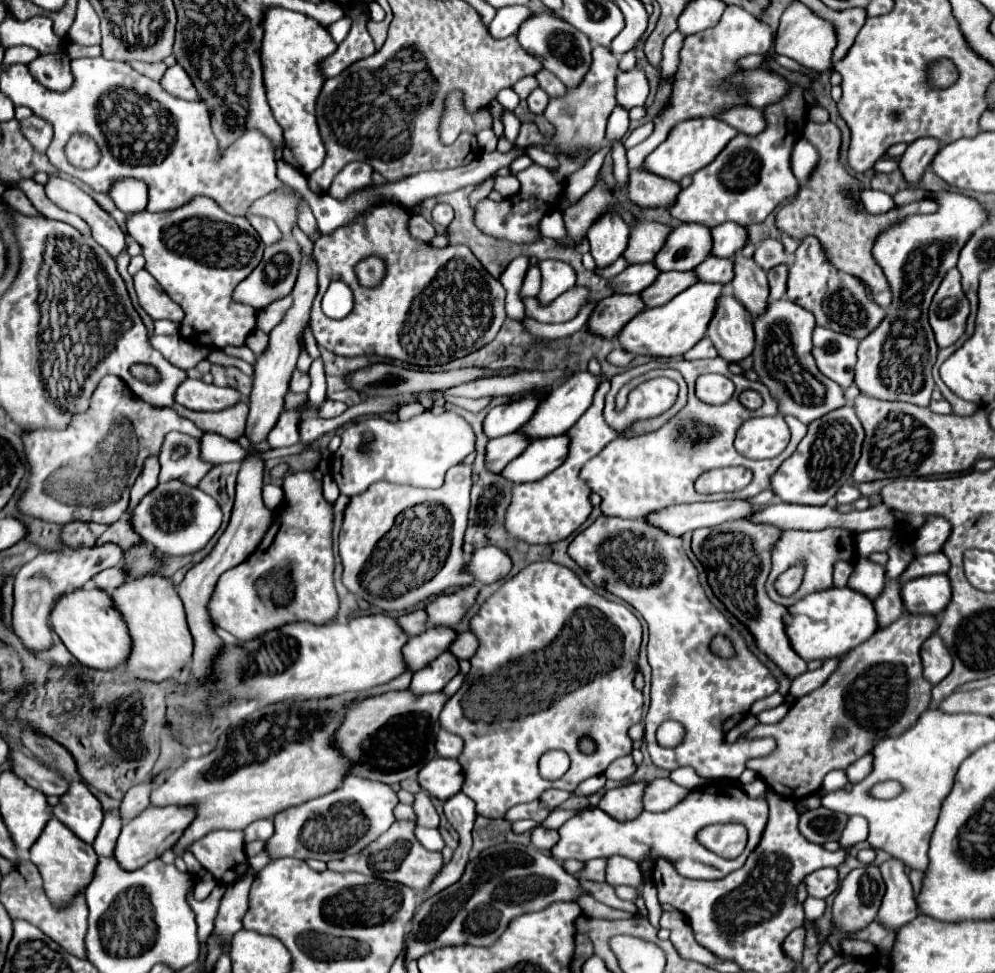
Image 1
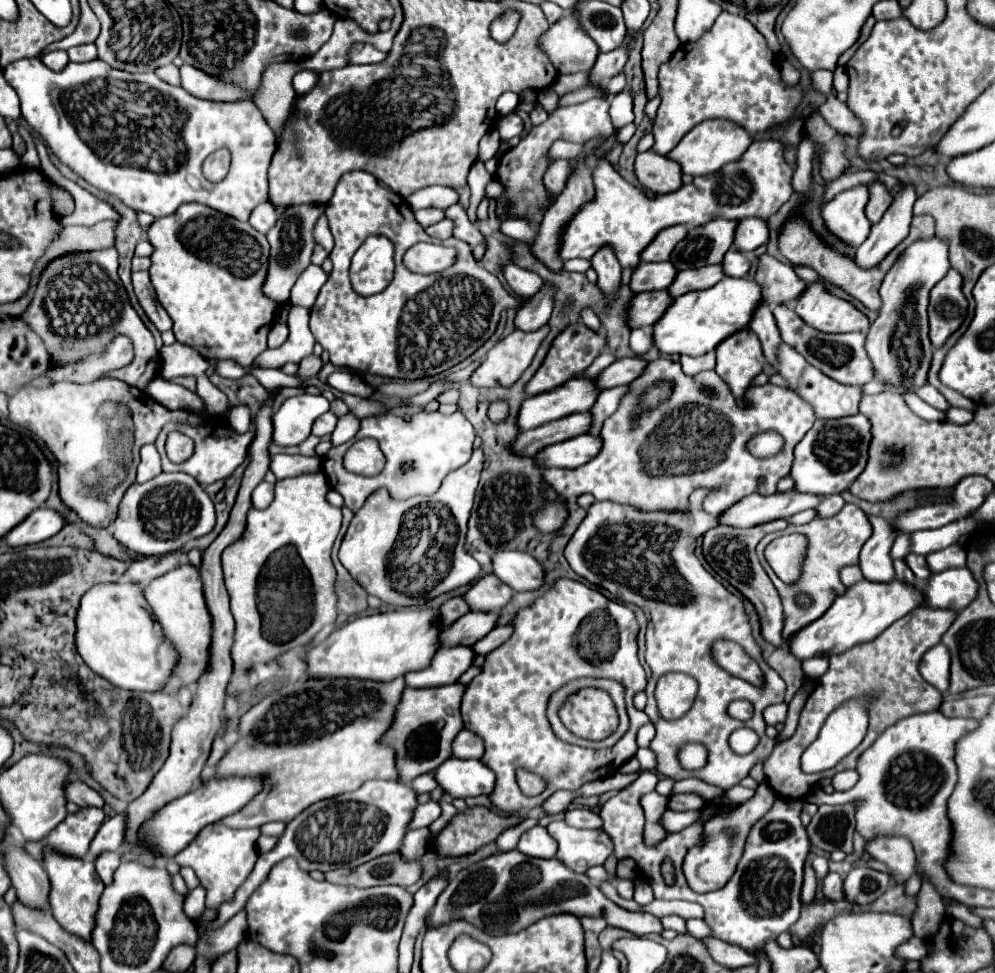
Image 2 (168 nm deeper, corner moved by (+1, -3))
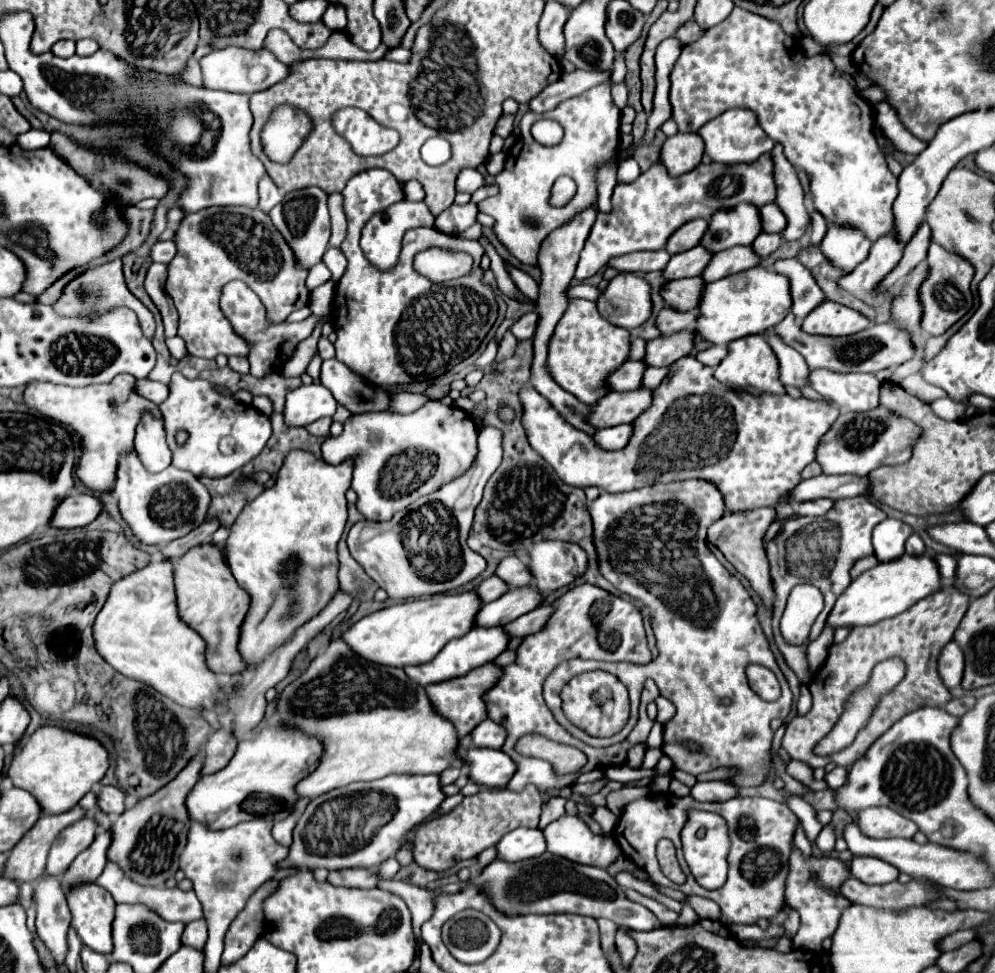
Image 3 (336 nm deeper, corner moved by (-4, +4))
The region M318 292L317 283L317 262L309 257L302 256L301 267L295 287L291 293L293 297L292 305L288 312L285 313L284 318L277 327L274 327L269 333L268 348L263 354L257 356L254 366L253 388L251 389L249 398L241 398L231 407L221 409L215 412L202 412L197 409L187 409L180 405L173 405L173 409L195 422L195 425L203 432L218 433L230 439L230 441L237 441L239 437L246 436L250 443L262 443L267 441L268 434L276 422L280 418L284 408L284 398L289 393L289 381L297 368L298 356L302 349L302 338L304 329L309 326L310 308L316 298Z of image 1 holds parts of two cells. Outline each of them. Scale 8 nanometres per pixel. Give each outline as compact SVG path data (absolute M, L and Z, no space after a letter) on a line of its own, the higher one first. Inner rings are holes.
M302 256L301 267L295 287L291 293L292 305L277 327L269 333L268 348L263 354L257 356L254 366L253 388L249 400L249 412L246 421L245 436L250 443L267 441L268 434L280 418L284 408L284 398L289 393L289 381L297 368L298 356L302 349L304 329L309 326L310 308L318 292L317 262L309 257Z
M241 398L231 407L221 409L215 412L202 412L197 409L187 409L180 405L173 405L173 409L195 422L195 425L203 432L218 433L230 439L230 441L237 441L239 437L245 435L246 421L249 412L249 400Z

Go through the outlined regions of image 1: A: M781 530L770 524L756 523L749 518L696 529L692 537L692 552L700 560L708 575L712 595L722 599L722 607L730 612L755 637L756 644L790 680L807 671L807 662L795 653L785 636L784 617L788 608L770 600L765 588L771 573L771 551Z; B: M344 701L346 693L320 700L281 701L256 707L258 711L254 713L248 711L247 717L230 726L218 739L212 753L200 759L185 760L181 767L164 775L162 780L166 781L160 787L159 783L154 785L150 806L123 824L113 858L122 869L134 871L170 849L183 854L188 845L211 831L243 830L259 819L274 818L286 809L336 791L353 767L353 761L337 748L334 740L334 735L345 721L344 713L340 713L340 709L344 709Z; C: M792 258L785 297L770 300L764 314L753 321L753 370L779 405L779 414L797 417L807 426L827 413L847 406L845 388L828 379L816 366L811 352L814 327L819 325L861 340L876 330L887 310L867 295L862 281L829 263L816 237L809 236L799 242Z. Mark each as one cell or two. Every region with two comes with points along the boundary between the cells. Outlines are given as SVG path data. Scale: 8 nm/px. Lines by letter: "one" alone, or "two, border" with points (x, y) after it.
A: one
B: two, border (150, 804), (190, 804), (195, 809), (195, 816), (173, 848)
C: two, border (785, 297), (805, 308), (814, 318), (816, 324)

